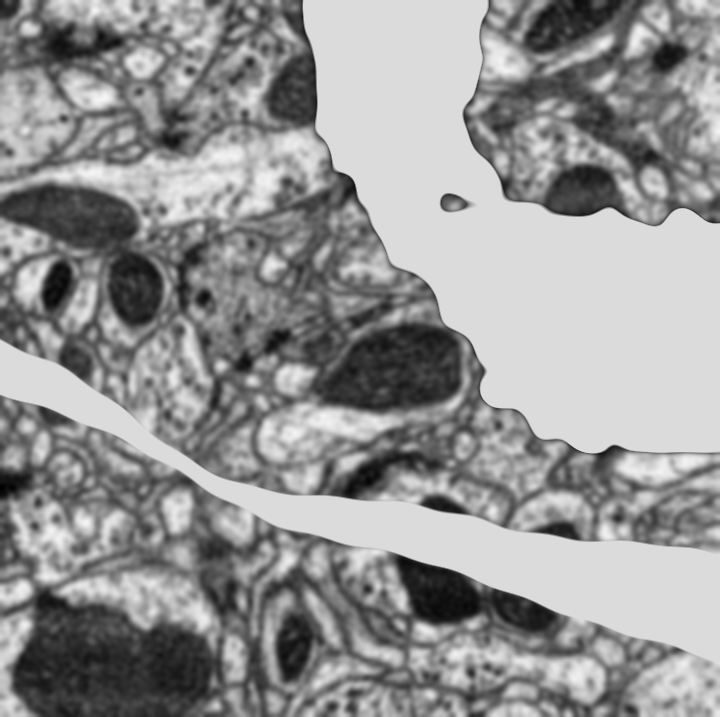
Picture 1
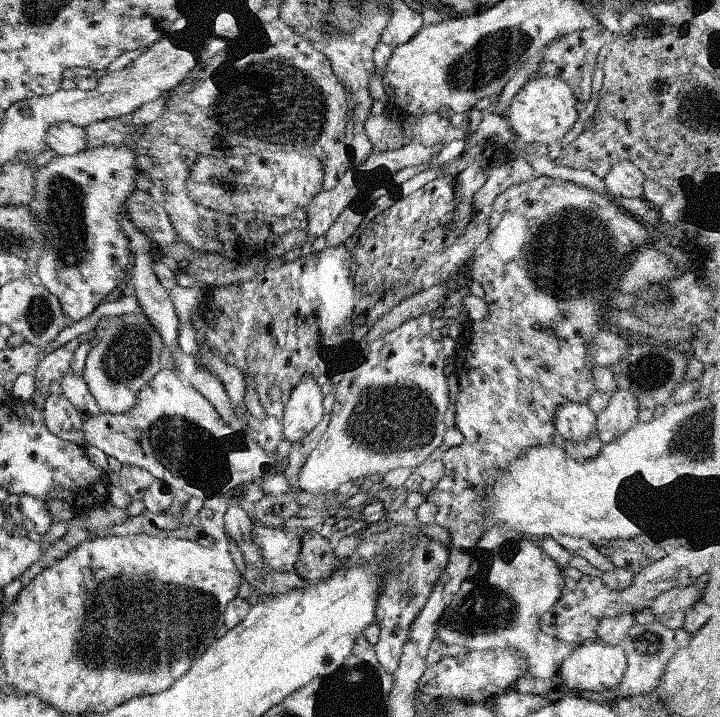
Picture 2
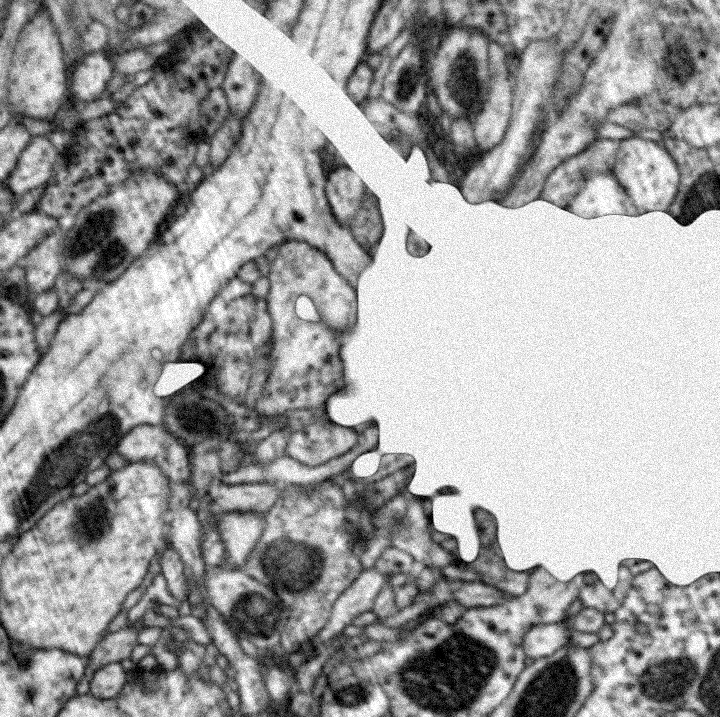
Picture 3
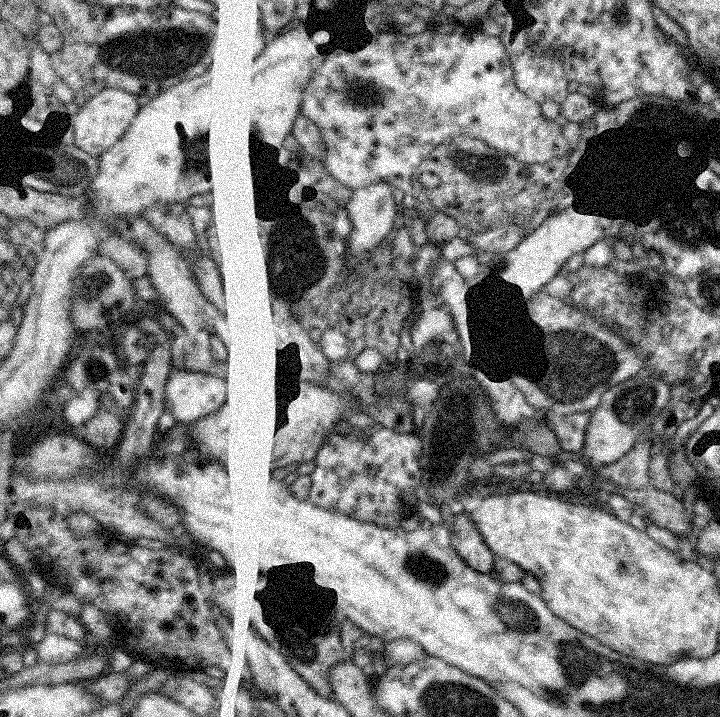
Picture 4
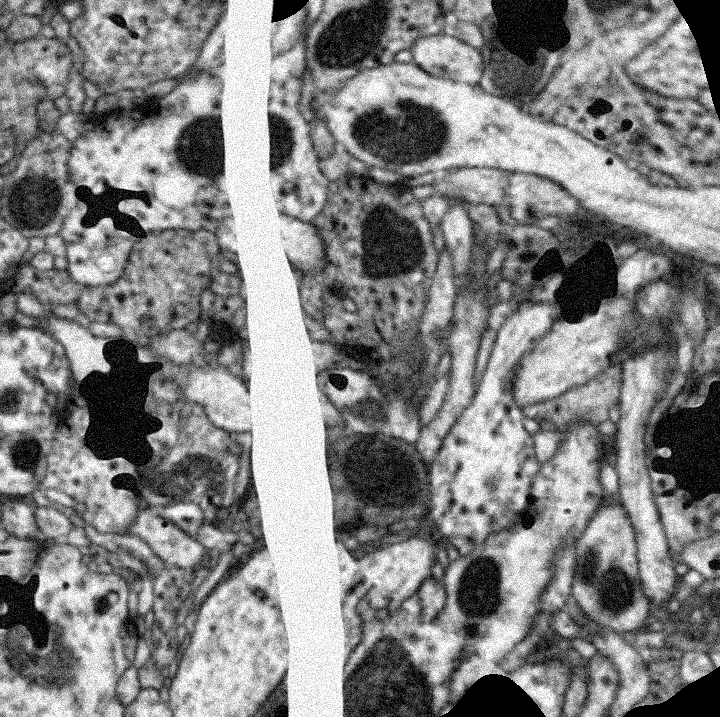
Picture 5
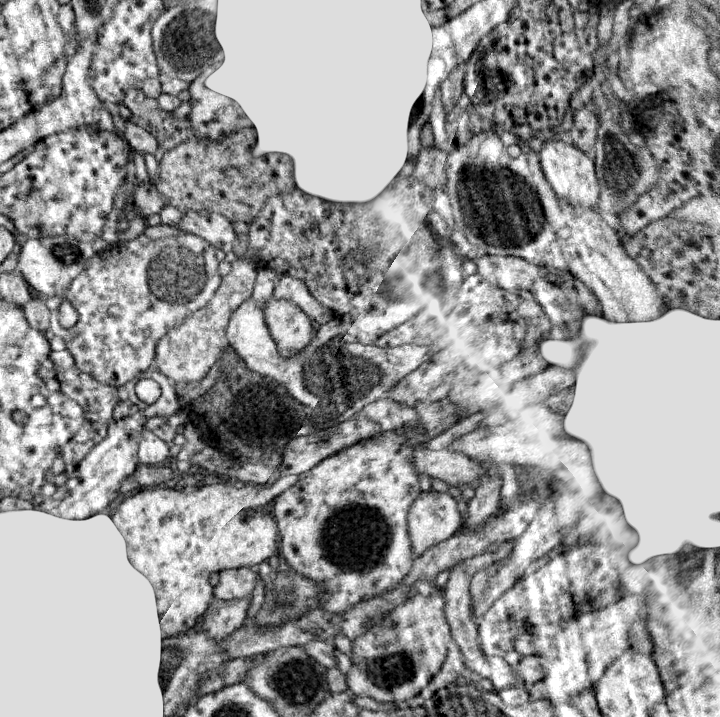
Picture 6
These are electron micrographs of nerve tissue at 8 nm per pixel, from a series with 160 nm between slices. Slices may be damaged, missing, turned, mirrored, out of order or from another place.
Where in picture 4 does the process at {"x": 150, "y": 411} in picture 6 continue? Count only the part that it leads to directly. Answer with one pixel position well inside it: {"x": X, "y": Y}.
{"x": 571, "y": 433}

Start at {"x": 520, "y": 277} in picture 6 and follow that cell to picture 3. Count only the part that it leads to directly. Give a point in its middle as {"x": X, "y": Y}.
{"x": 489, "y": 129}

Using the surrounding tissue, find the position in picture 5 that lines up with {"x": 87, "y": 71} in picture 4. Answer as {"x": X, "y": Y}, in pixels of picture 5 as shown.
{"x": 421, "y": 0}

